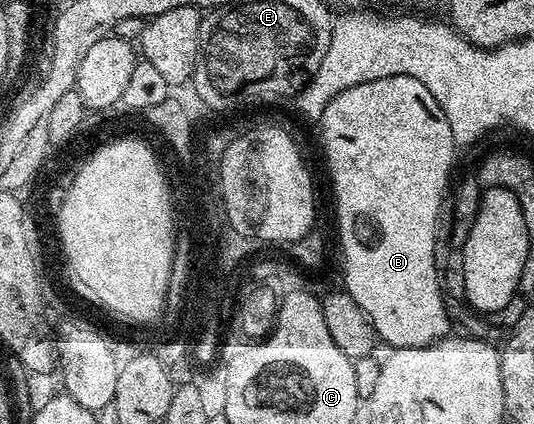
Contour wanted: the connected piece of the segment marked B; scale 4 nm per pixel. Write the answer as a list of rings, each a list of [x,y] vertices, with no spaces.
[[[410,75],[383,77],[379,81],[367,81],[343,89],[343,93],[339,93],[329,102],[327,109],[323,109],[319,126],[321,143],[325,146],[325,159],[329,162],[329,175],[333,178],[333,195],[337,198],[337,235],[341,238],[341,259],[345,262],[344,290],[348,291],[355,305],[359,305],[359,309],[371,321],[378,340],[382,344],[389,343],[390,348],[425,347],[429,343],[436,343],[438,339],[446,338],[451,331],[451,319],[449,323],[449,315],[445,312],[446,300],[443,298],[434,264],[434,224],[435,217],[443,209],[441,198],[444,197],[445,186],[449,183],[455,144],[451,137],[451,125],[447,125],[443,109],[439,109],[439,101],[435,101],[435,97],[427,93],[427,85],[423,85],[423,81],[415,81],[415,77]]]

